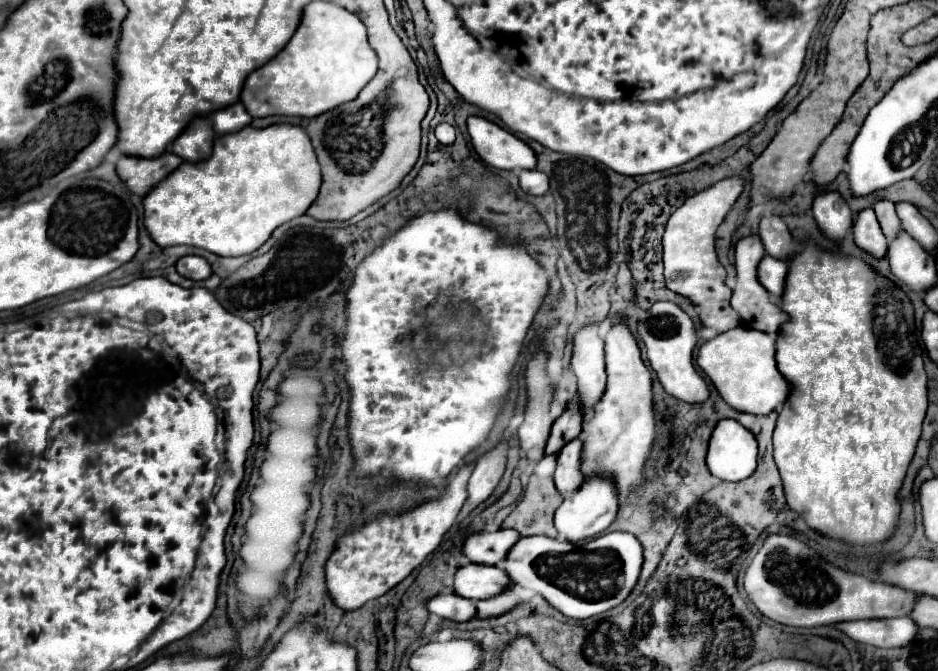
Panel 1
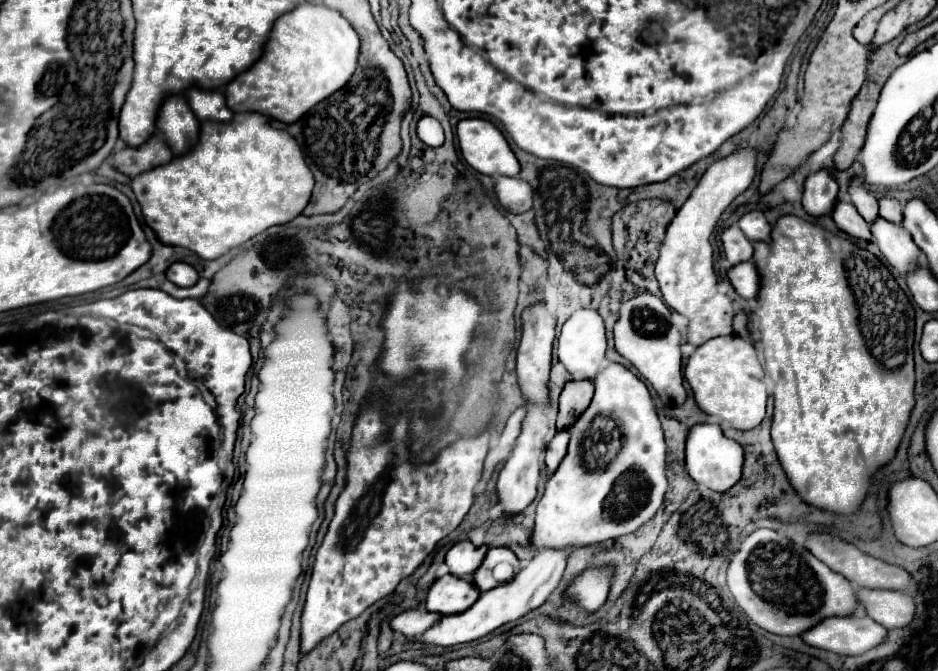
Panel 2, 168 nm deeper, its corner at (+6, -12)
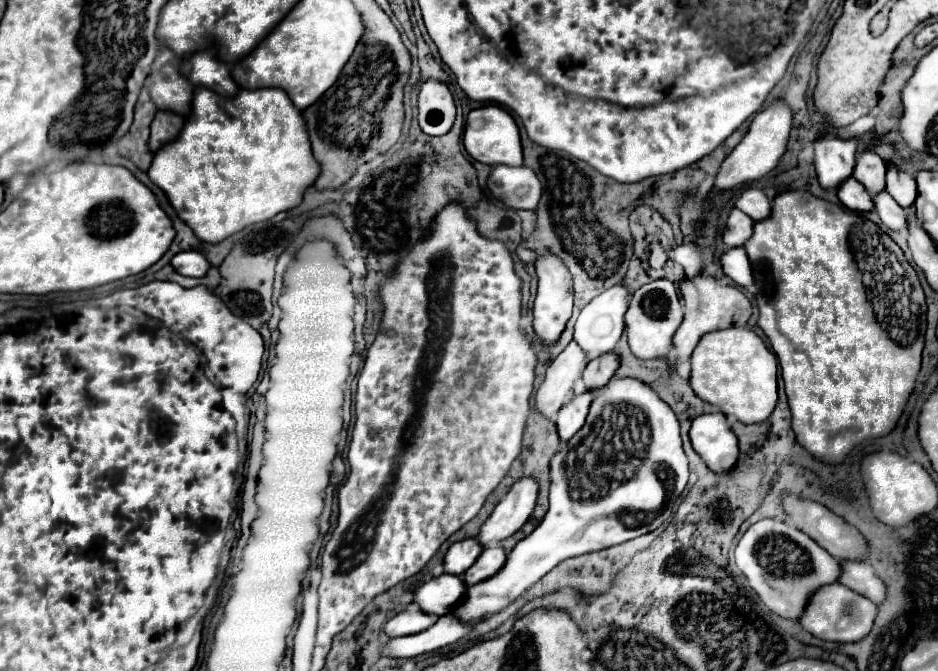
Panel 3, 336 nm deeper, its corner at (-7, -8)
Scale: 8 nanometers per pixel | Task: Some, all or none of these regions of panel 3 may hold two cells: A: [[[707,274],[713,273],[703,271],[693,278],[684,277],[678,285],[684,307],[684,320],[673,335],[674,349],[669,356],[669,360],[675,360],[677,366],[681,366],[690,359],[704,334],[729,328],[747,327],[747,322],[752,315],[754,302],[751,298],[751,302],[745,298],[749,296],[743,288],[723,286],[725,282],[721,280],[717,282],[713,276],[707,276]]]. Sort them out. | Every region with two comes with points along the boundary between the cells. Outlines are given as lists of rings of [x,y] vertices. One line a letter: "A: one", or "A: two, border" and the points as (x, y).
A: one

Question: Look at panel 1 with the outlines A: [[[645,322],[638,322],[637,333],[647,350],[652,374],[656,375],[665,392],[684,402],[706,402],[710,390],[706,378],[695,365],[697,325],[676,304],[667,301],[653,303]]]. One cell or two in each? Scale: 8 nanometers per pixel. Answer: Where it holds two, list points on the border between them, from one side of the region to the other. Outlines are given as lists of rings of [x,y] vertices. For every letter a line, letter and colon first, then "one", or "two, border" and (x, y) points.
A: one

